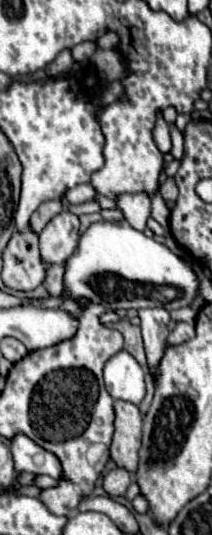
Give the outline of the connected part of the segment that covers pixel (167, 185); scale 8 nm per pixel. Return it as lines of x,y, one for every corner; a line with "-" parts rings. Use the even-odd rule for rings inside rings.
167,177
160,187
160,193
166,201
176,201
179,190
173,177

